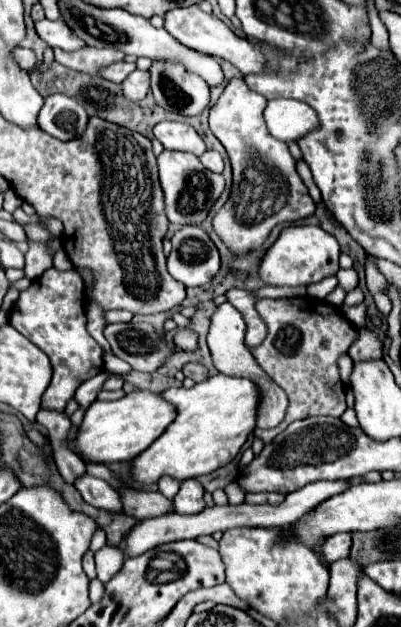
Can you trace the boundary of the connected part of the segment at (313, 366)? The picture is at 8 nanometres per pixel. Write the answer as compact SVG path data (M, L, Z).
M278 298L278 300L258 300L256 310L266 322L268 334L264 342L256 348L250 348L258 366L284 388L288 394L290 406L284 422L272 430L254 430L254 436L264 444L270 444L286 426L294 420L310 416L342 416L346 410L344 384L340 384L338 358L348 354L348 348L356 340L358 328L350 324L342 312L328 304L316 302L316 298Z

